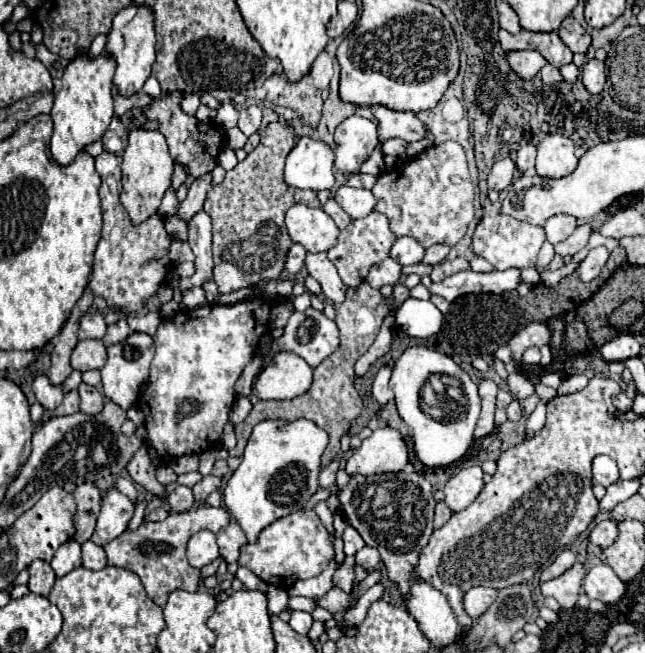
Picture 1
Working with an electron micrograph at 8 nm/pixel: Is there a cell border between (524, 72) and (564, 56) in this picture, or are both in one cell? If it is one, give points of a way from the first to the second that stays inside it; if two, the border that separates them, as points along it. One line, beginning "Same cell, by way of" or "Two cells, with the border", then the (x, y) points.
Two cells, with the border (507, 53), (516, 50), (537, 50), (538, 52), (540, 52), (540, 54), (542, 54), (542, 56), (544, 56), (544, 58), (547, 61)

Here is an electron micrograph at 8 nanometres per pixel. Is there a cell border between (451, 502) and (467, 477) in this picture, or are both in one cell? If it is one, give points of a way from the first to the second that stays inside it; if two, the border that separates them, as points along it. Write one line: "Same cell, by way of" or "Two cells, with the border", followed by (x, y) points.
Same cell, by way of (458, 492)

